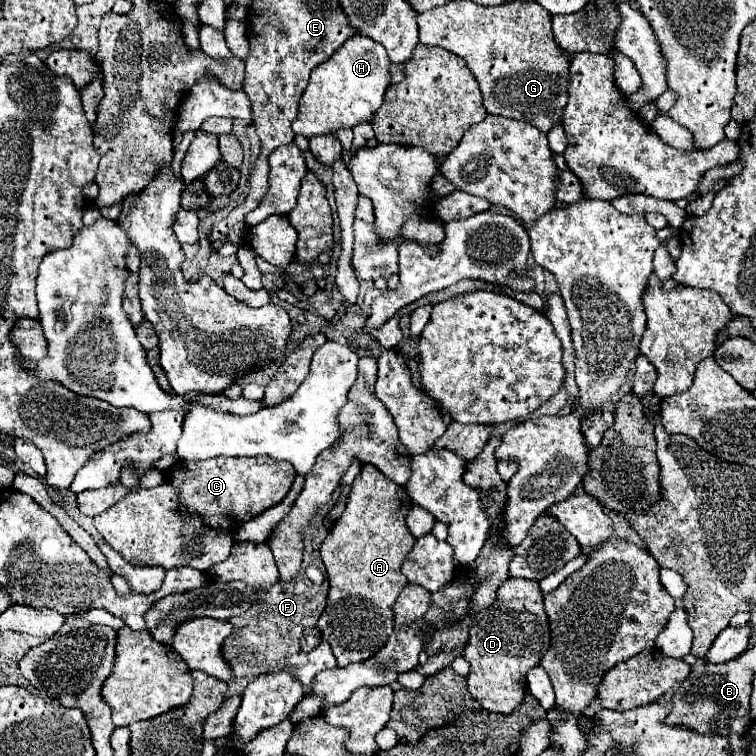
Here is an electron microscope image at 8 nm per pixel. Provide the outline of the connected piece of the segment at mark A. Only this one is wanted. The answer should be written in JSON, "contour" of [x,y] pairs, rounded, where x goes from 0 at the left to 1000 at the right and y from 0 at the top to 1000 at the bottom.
{"contour":[[[479,616],[476,630],[468,635],[458,675],[431,709],[431,714],[423,722],[423,735],[431,749],[437,783],[434,783],[434,799],[421,820],[421,833],[429,847],[437,849],[439,862],[447,873],[447,881],[460,881],[466,876],[481,876],[489,868],[495,868],[513,847],[513,841],[521,833],[521,812],[519,799],[524,796],[532,778],[540,772],[537,762],[529,759],[532,743],[542,725],[548,722],[550,712],[542,706],[537,696],[537,680],[545,672],[545,661],[537,653],[532,643],[511,632],[500,619],[495,616]]]}

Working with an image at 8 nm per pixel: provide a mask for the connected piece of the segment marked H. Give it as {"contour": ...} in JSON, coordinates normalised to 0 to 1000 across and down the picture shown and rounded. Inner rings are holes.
{"contour":[[[471,45],[450,61],[431,82],[413,93],[410,108],[397,130],[397,151],[386,161],[389,177],[421,180],[450,169],[468,169],[474,161],[487,161],[508,135],[513,119],[513,71],[505,58]]]}

